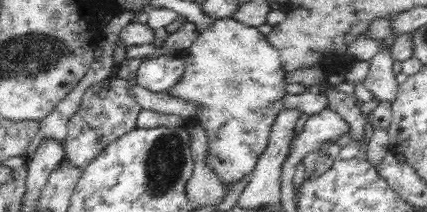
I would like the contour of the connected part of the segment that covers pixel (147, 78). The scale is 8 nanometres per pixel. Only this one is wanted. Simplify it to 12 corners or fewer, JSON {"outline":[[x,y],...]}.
{"outline":[[181,54],[145,60],[136,76],[153,93],[170,93],[183,79]]}

